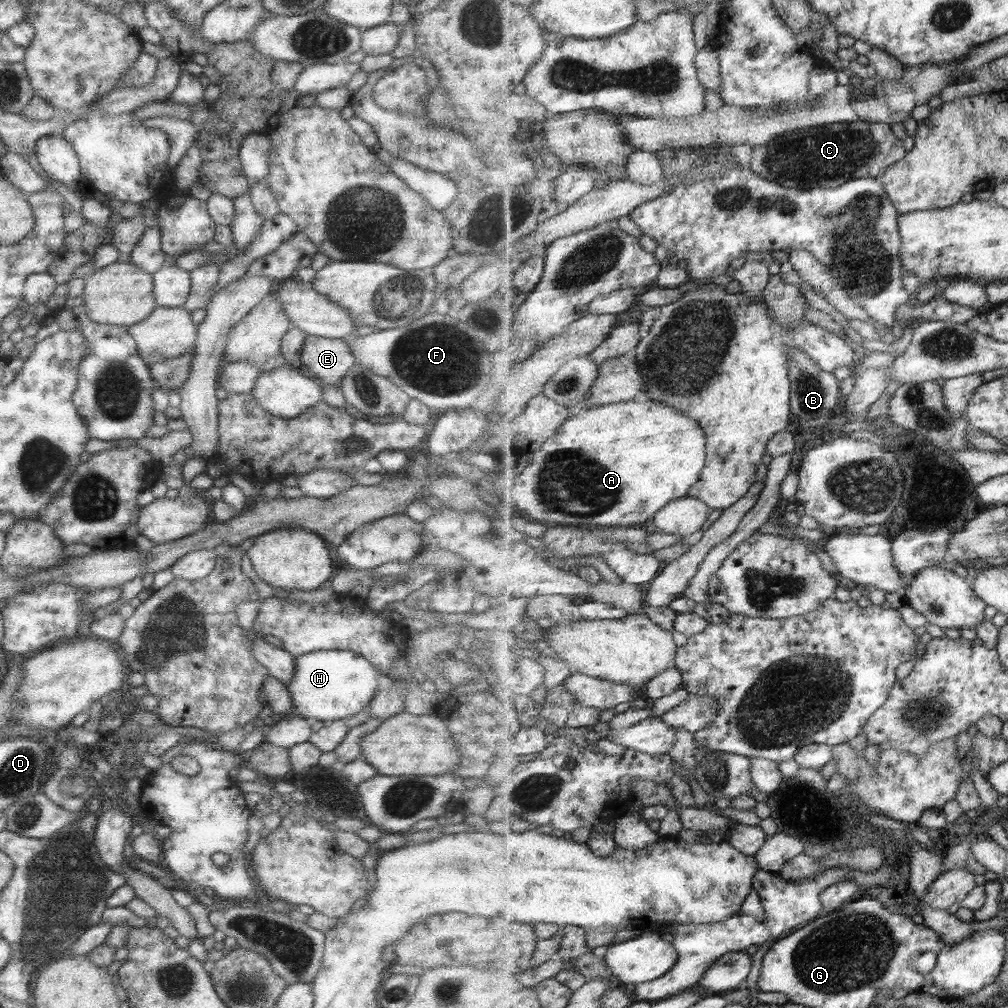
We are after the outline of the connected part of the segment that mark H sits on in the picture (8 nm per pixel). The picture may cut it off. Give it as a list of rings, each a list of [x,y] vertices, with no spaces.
[[[318,650],[297,655],[294,669],[286,684],[292,714],[319,722],[338,721],[365,709],[372,699],[379,674],[365,658],[348,650]]]

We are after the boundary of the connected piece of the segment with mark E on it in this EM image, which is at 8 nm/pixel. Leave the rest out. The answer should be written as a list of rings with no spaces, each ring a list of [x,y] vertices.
[[[306,335],[300,350],[300,368],[319,386],[337,386],[355,364],[354,356],[341,339]]]

